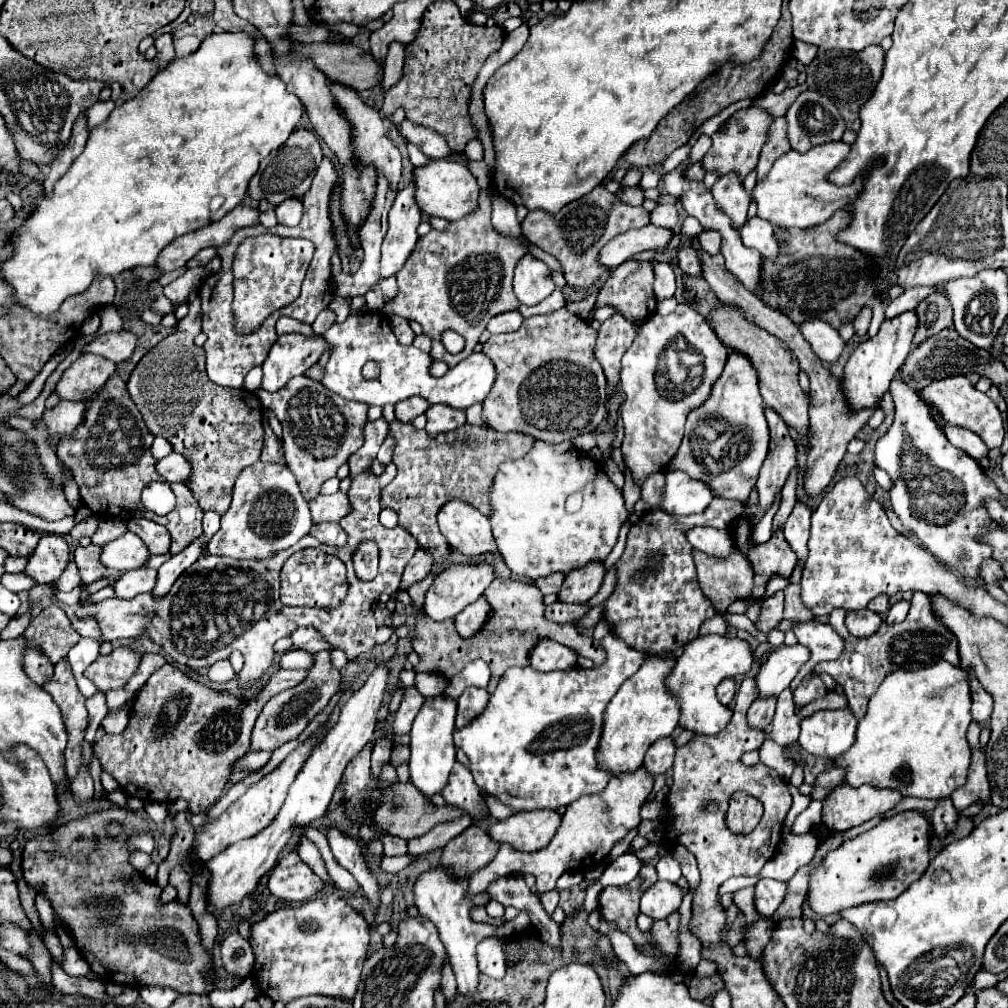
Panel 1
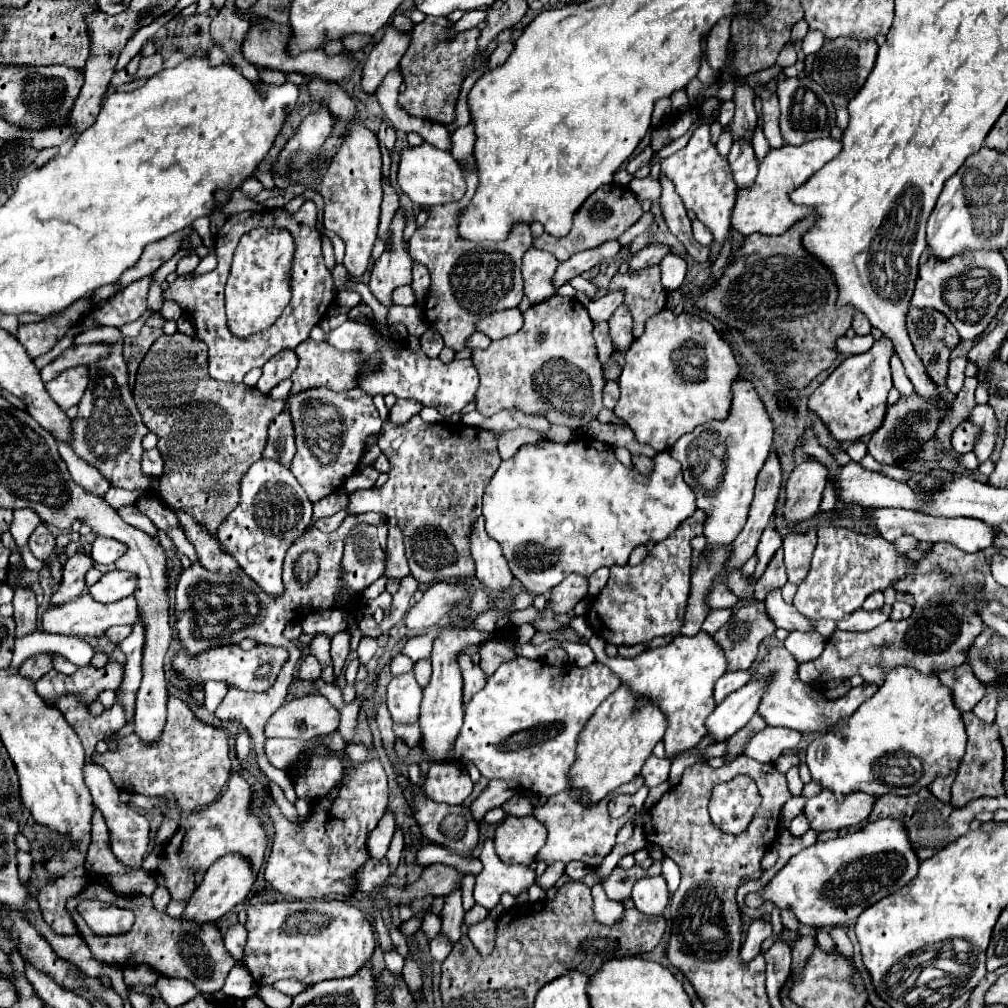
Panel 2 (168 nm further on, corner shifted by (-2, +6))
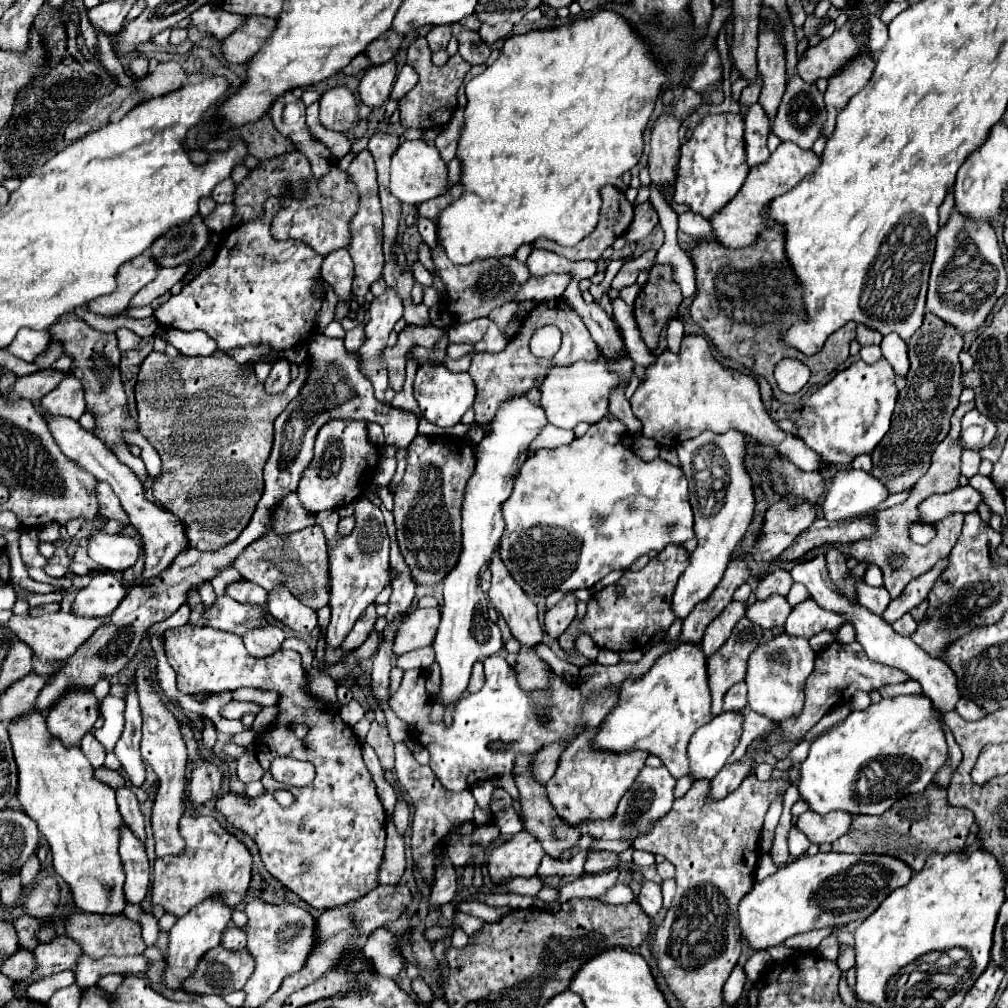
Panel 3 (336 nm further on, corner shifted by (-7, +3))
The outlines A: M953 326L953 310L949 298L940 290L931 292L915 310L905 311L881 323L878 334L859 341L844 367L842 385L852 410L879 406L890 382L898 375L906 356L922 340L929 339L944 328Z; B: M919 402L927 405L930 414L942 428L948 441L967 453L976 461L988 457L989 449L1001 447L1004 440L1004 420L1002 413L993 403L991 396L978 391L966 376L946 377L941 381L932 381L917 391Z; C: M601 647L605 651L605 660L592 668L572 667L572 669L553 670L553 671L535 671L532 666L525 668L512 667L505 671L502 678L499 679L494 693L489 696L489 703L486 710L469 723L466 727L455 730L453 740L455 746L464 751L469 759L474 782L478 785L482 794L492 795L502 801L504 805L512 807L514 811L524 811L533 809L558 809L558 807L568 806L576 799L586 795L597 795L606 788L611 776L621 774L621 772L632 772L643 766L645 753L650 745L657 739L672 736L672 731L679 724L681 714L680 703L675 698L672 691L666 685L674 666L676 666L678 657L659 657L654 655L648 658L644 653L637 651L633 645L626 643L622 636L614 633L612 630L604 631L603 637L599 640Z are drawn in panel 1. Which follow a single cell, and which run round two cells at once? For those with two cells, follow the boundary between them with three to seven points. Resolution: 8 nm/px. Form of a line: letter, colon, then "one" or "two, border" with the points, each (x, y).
A: two, border (915, 309), (917, 328), (913, 334), (911, 343), (913, 346)
B: two, border (930, 409), (934, 411), (939, 420), (945, 425), (960, 426), (971, 430), (989, 448)
C: two, border (645, 658), (609, 700), (604, 711), (596, 758), (612, 775)

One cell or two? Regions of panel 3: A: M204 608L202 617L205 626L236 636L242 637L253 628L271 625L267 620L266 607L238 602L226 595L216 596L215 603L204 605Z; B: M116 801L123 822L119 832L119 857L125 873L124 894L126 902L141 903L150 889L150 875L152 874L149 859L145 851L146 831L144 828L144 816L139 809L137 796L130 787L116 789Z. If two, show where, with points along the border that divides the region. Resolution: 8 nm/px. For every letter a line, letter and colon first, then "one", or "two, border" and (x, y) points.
A: one
B: two, border (123, 822), (133, 831), (143, 841)

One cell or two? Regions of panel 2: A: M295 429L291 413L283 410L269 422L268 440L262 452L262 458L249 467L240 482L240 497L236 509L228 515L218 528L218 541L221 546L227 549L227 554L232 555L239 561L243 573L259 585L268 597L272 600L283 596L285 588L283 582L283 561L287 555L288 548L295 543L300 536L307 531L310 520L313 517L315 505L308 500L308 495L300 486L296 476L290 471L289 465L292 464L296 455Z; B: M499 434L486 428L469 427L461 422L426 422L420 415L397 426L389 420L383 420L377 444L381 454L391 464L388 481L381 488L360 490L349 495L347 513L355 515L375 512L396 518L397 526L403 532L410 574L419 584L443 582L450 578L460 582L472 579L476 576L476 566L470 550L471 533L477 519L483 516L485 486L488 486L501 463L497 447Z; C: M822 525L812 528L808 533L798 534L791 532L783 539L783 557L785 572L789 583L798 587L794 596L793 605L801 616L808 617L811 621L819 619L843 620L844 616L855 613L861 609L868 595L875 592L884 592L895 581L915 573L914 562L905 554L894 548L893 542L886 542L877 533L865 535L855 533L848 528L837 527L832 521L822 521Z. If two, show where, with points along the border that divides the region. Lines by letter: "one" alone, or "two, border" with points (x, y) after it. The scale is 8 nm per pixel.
A: two, border (262, 458), (276, 460), (288, 467)
B: one
C: two, border (816, 529), (816, 544), (810, 560), (810, 566), (803, 580), (796, 585)

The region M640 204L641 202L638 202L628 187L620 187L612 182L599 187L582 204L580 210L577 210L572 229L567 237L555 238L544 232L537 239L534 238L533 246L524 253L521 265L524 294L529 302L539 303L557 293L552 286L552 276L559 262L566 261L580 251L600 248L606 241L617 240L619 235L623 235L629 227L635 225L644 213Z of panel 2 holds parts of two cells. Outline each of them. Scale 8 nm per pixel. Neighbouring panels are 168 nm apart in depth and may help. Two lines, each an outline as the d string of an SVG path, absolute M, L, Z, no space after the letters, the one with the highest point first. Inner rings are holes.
M613 182L603 185L588 197L580 210L577 210L572 229L567 237L555 238L544 232L537 239L533 239L532 245L536 249L549 251L558 262L566 261L575 253L600 248L606 241L617 240L619 235L623 235L629 227L642 218L644 211L640 204L641 202L638 202L628 187L620 187Z
M530 247L524 253L521 273L524 280L524 294L531 304L544 301L556 294L552 286L552 276L559 262L549 251Z

